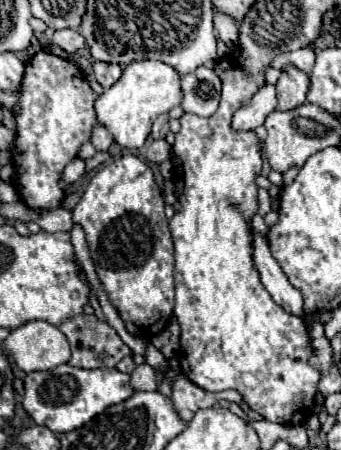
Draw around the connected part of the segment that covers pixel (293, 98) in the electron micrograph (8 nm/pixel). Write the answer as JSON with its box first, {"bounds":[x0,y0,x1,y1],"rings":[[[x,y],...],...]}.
{"bounds":[276,66,310,110],"rings":[[[284,66],[282,76],[276,84],[278,90],[278,110],[294,110],[306,102],[310,88],[310,78],[296,66]]]}

